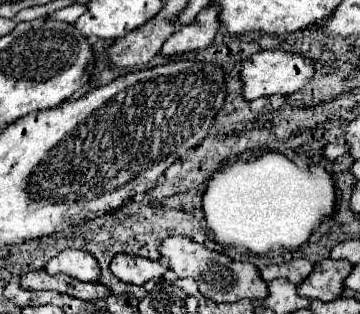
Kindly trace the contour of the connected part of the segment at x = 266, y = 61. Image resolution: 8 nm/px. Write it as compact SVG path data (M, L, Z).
M258 51L250 59L242 61L240 67L240 83L242 83L242 97L252 101L258 97L270 95L290 95L302 89L314 75L314 67L304 57L294 57L284 51Z

